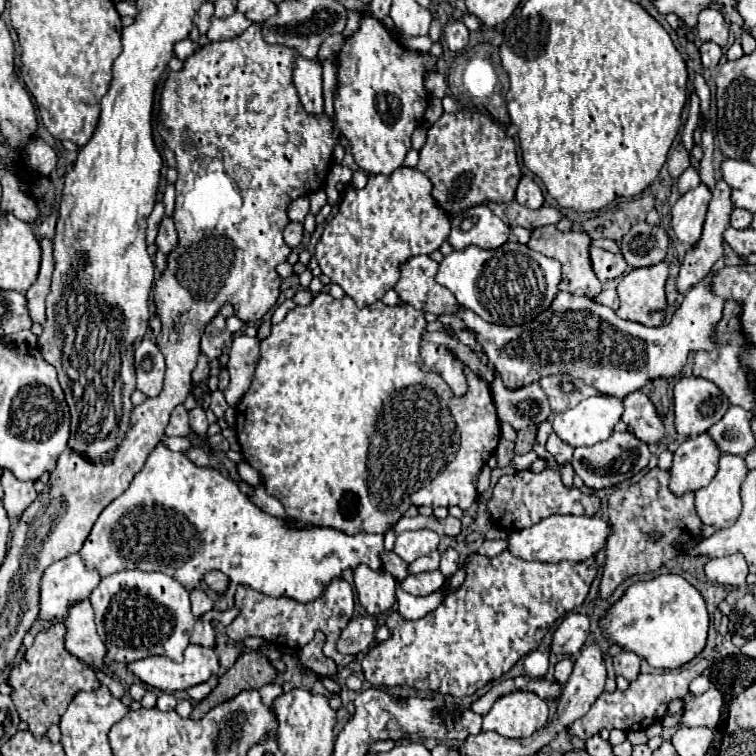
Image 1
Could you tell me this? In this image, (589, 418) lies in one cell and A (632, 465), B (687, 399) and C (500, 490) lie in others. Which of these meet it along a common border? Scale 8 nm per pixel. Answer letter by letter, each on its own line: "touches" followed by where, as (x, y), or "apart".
A: touches (595, 443)
B: apart
C: apart

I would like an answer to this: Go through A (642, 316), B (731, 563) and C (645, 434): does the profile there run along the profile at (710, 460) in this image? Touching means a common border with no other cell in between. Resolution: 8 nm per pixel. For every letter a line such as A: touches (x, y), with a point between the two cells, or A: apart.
A: apart
B: apart
C: apart

